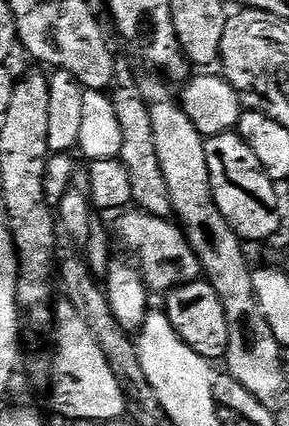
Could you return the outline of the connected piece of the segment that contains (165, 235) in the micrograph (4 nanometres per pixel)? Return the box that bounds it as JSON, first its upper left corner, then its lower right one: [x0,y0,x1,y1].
[117,210,202,294]

